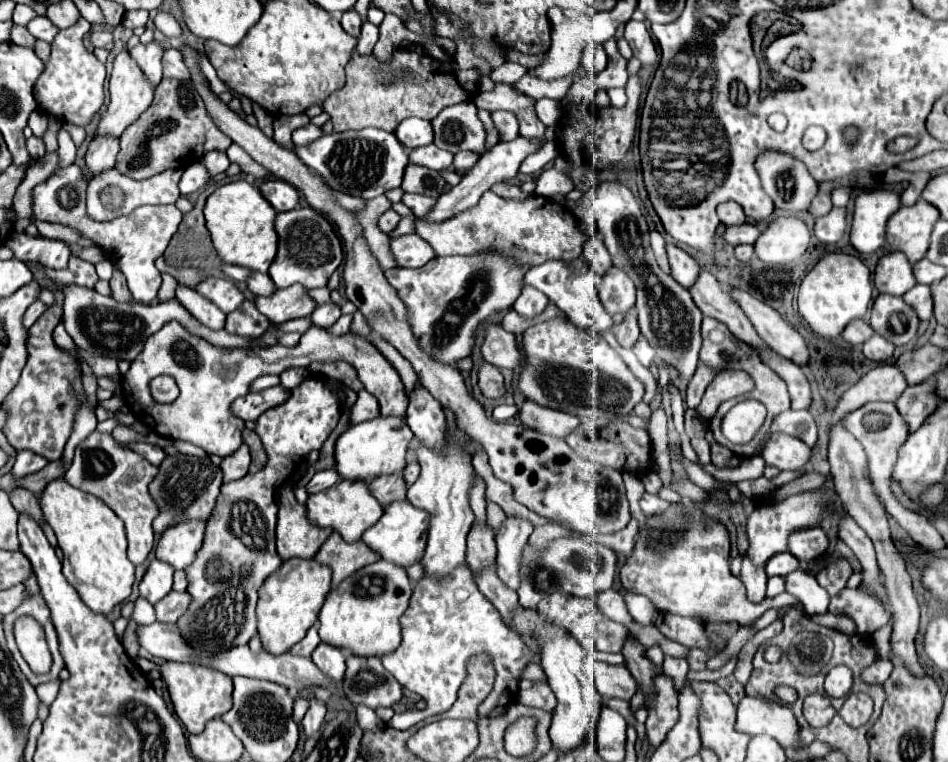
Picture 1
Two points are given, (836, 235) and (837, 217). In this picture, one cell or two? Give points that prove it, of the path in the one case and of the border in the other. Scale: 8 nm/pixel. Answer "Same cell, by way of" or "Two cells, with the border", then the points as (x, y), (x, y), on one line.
Same cell, by way of (836, 226)

